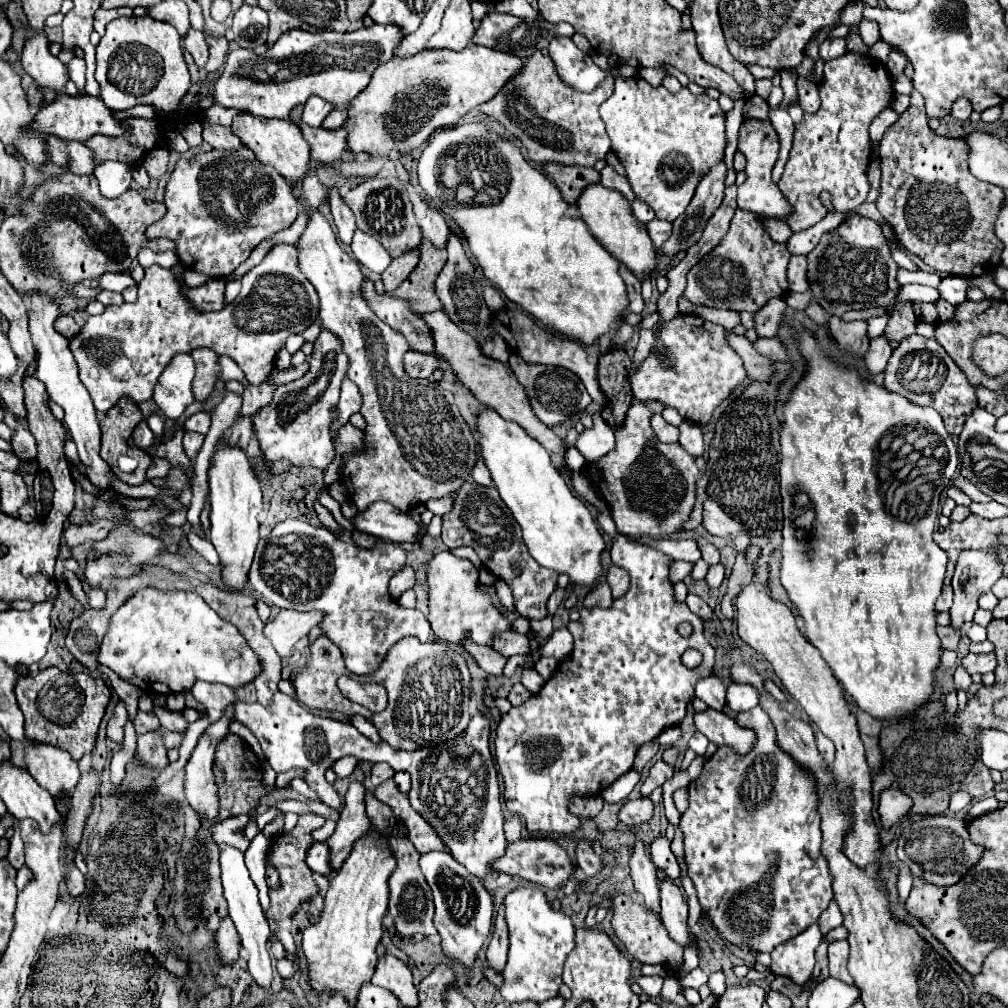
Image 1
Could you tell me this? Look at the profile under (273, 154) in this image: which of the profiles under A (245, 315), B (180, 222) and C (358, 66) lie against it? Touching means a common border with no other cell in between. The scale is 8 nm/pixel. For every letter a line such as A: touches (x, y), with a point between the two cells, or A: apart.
A: apart
B: touches (268, 165)
C: touches (264, 117)

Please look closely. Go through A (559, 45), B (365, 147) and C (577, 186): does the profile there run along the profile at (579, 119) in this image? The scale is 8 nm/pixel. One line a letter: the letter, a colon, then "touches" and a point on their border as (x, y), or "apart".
A: touches (567, 84)
B: touches (503, 84)
C: touches (567, 164)

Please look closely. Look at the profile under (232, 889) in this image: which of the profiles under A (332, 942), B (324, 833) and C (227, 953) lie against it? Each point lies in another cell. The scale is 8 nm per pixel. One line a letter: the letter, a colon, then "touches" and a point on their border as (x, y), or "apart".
A: apart
B: apart
C: touches (236, 931)

